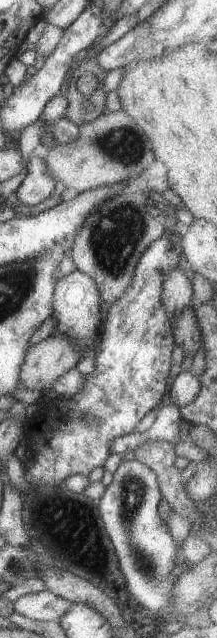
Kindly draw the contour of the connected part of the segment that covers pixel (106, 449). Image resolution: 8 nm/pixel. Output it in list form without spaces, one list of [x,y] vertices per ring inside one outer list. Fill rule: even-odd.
[[[164,234],[155,240],[143,252],[135,266],[133,280],[129,290],[109,307],[103,317],[103,324],[99,340],[95,345],[95,369],[89,376],[83,375],[83,383],[75,394],[65,396],[69,402],[69,410],[73,416],[63,412],[61,408],[49,408],[41,404],[41,408],[33,418],[23,423],[23,439],[31,446],[31,460],[23,466],[27,482],[34,486],[59,486],[69,476],[83,475],[87,477],[94,469],[104,466],[112,454],[114,442],[137,430],[141,420],[152,410],[166,400],[169,384],[170,369],[173,364],[174,336],[169,316],[163,308],[162,287],[165,273],[171,272],[181,258],[180,244],[171,242],[171,238]],[[85,416],[93,418],[93,424],[85,424]]]

